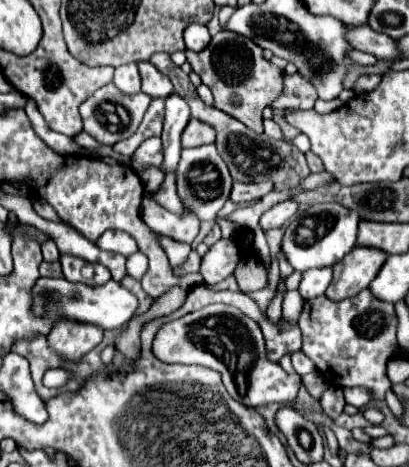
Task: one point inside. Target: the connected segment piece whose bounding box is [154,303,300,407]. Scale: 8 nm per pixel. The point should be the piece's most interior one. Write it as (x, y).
(231, 343)

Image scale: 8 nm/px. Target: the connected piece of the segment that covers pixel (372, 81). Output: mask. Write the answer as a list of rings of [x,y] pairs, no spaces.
[[[371,74],[361,76],[354,84],[354,92],[356,95],[368,93],[374,90],[381,81],[381,75]]]

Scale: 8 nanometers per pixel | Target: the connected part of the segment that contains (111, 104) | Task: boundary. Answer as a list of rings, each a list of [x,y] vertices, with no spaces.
[[[108,83],[102,89],[98,89],[88,101],[84,101],[80,105],[80,117],[82,117],[82,123],[84,123],[84,131],[88,135],[92,135],[102,145],[114,145],[120,139],[130,137],[138,129],[150,101],[152,99],[148,95],[142,95],[142,93],[124,95],[112,83]]]

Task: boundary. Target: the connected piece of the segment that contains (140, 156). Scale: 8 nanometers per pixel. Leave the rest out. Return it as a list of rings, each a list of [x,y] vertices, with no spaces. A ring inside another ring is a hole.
[[[152,137],[144,141],[136,153],[134,153],[134,171],[140,175],[148,167],[160,167],[162,165],[162,141],[158,137]]]

